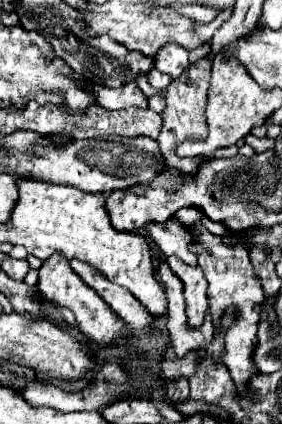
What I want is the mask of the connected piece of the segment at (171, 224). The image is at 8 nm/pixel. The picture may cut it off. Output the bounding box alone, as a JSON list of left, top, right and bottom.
[147,219,197,265]

